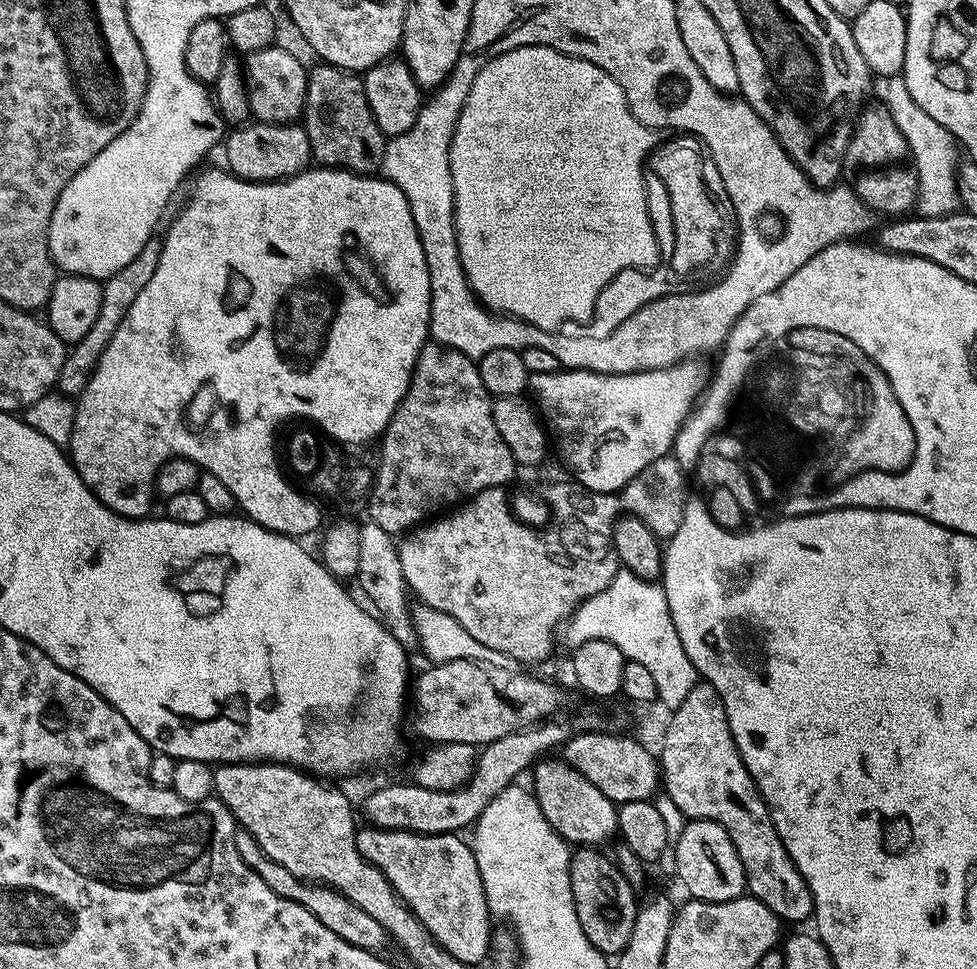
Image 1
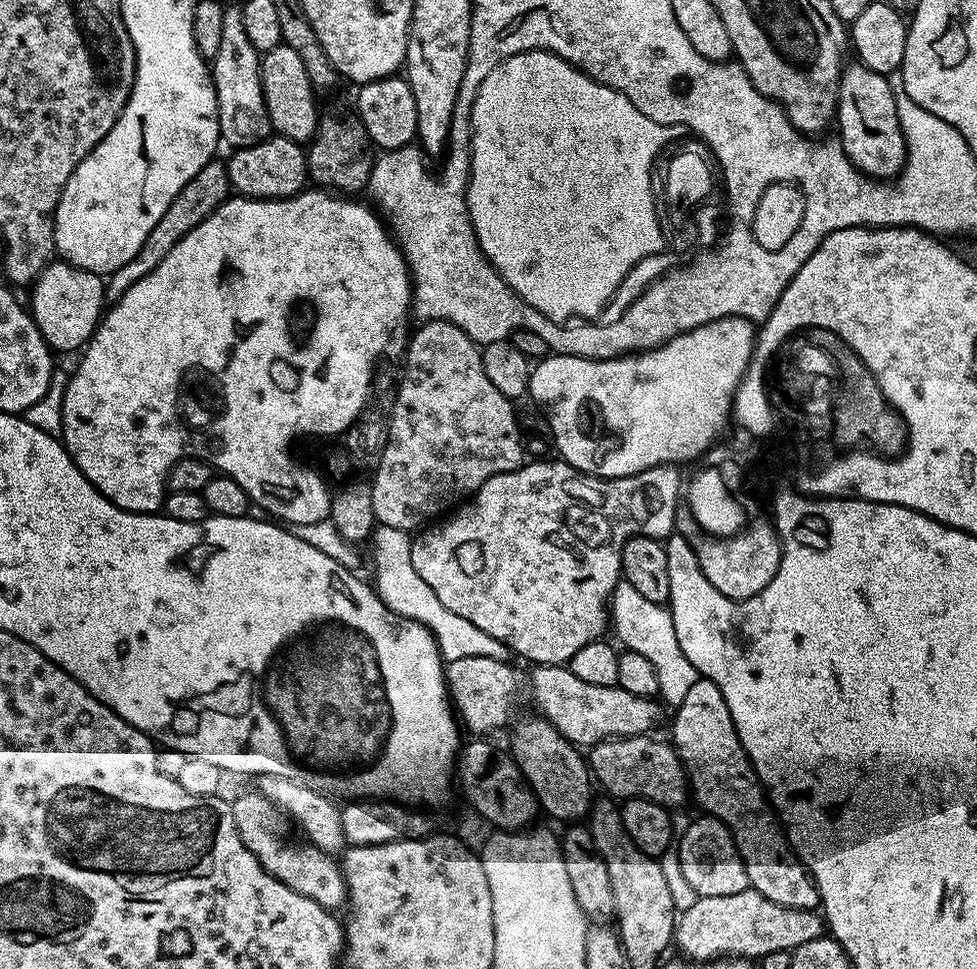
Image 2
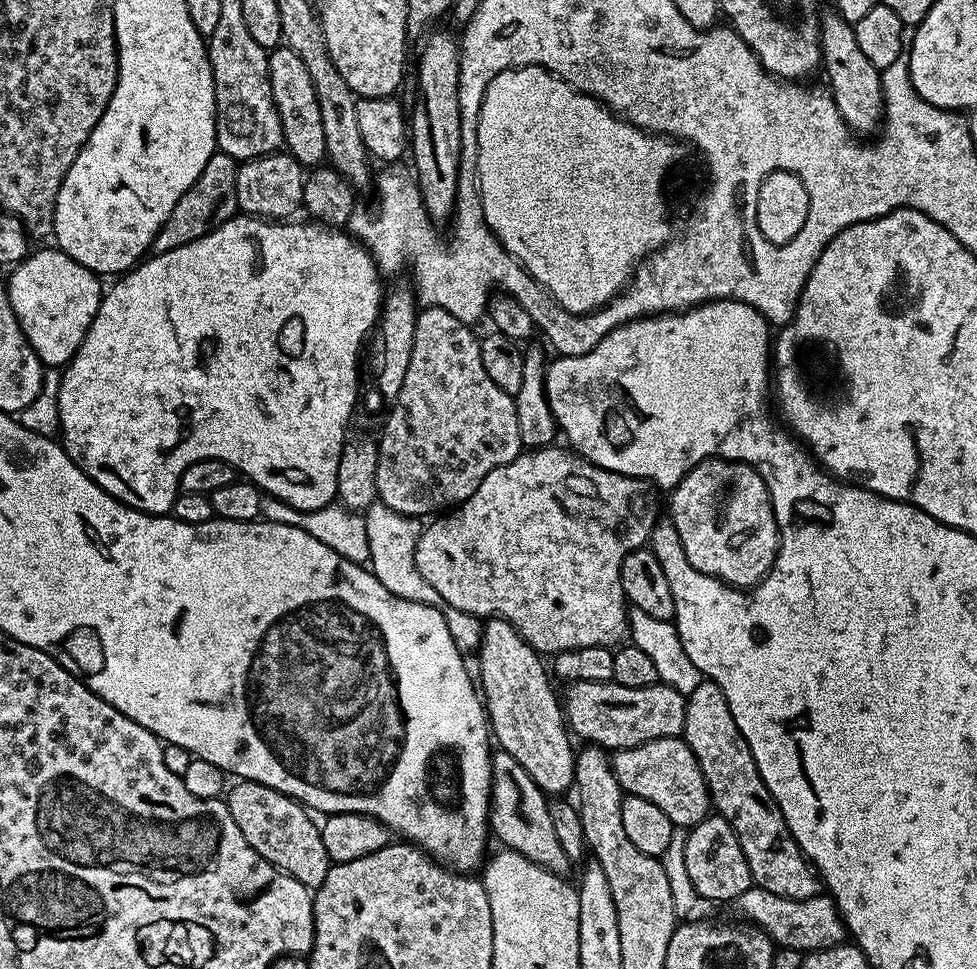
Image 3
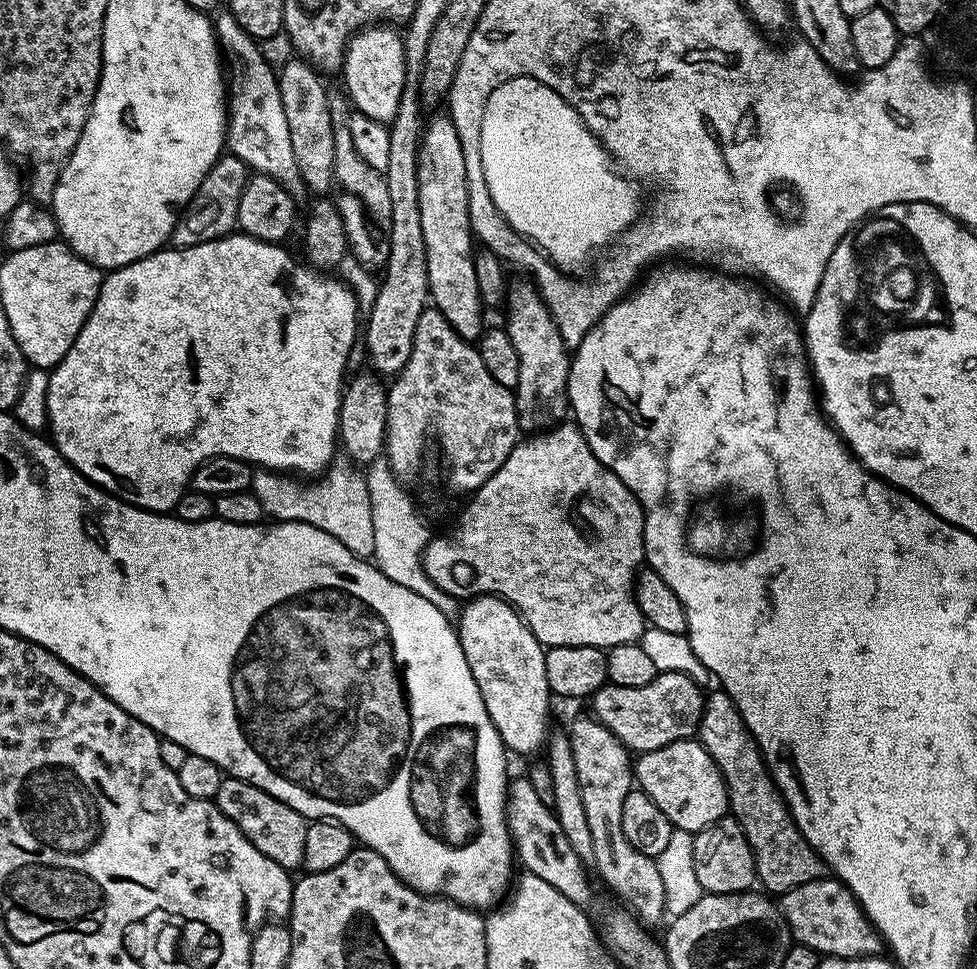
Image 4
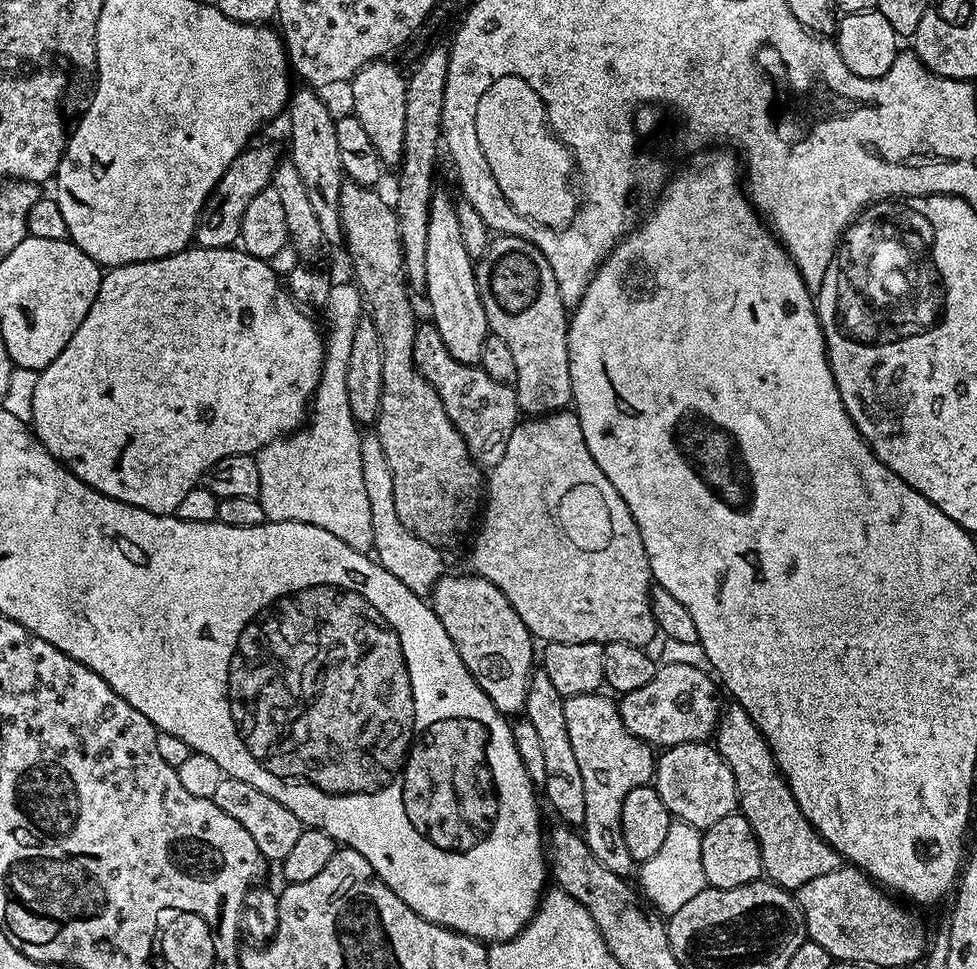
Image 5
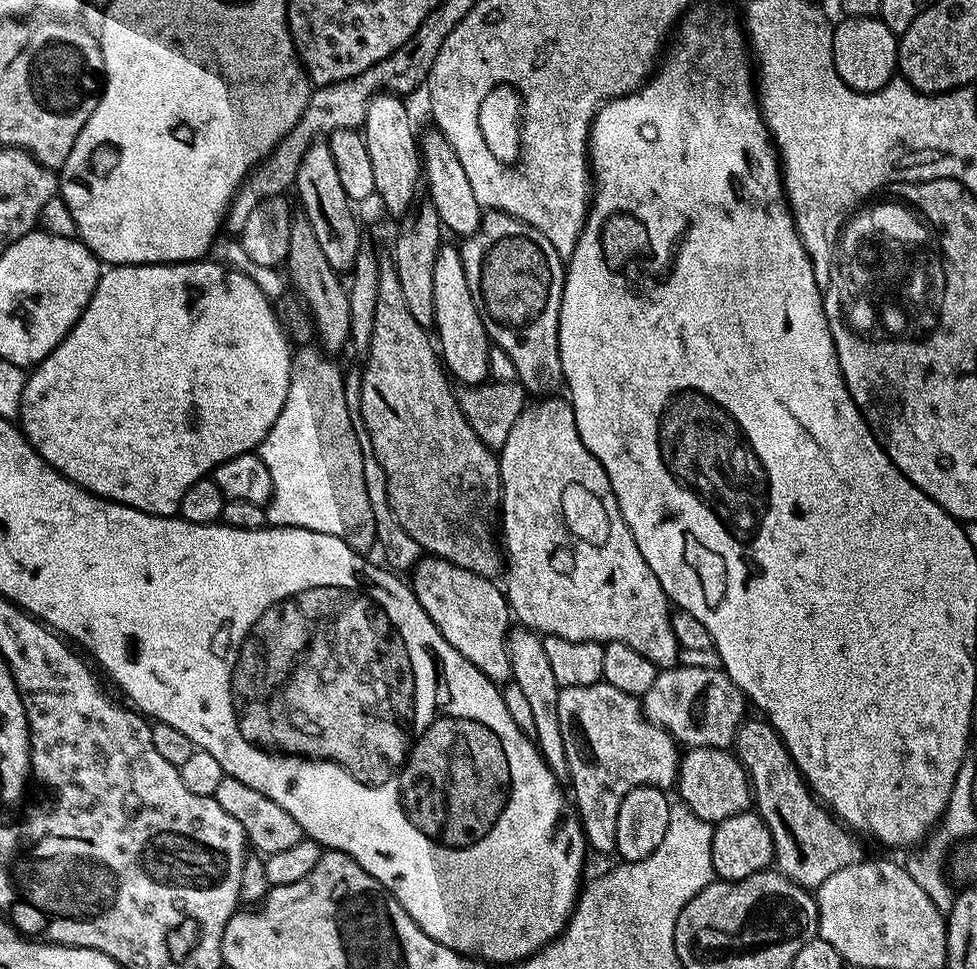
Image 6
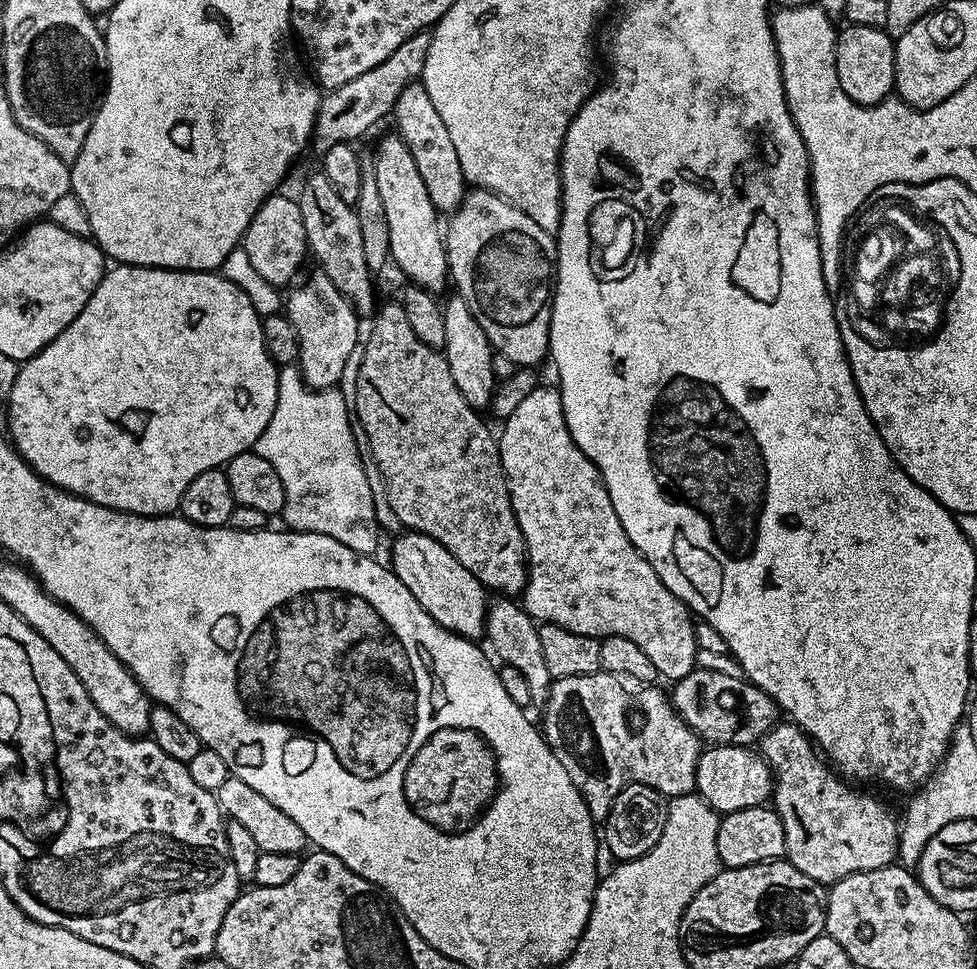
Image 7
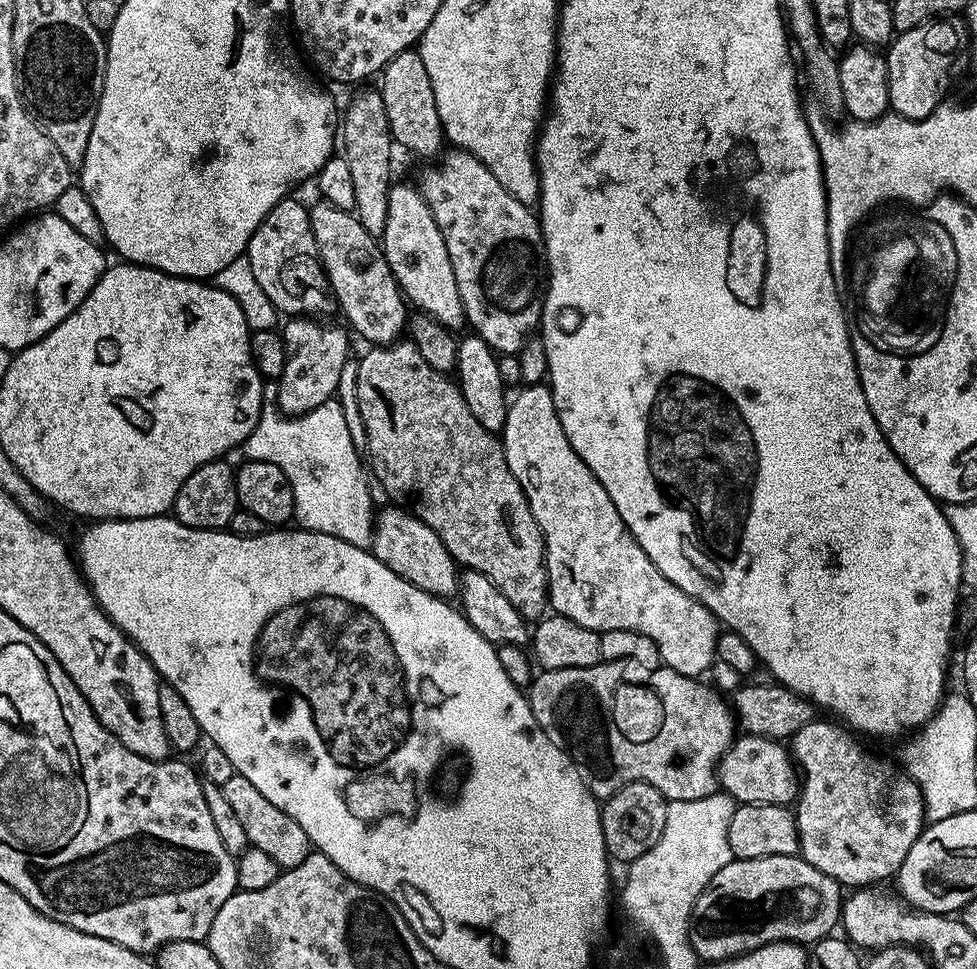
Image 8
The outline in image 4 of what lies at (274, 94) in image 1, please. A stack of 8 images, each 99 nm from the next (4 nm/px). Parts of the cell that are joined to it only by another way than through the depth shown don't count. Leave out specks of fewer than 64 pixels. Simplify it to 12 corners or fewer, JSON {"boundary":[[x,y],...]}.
{"boundary":[[307,60],[278,68],[291,148],[309,193],[334,185],[329,89]]}

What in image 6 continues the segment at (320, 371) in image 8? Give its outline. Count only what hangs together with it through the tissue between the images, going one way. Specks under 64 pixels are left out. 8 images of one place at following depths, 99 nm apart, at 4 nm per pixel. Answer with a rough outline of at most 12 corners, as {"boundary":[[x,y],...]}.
{"boundary":[[292,217],[284,264],[319,347],[351,334],[348,289],[310,220]]}

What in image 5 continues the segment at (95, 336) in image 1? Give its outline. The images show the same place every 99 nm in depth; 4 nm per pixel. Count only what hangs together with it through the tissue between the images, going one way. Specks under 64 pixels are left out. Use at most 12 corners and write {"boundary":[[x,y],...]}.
{"boundary":[[249,146],[204,204],[195,243],[231,248],[278,163]]}

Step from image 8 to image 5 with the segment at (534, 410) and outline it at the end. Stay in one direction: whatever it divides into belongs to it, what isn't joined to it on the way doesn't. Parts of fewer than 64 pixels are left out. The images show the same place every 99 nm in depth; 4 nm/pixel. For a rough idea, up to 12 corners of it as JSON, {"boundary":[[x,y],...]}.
{"boundary":[[575,411],[524,418],[471,571],[537,641],[658,633]]}

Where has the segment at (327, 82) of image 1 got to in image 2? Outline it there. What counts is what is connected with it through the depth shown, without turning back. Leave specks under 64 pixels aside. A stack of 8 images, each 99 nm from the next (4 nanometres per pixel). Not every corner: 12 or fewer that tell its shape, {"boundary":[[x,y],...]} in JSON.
{"boundary":[[325,111],[309,181],[356,194],[374,156],[356,115]]}

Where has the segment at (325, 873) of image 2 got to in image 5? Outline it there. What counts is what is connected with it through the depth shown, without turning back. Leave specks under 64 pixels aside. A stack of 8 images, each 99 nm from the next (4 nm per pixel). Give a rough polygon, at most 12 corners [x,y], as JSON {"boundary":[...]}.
{"boundary":[[233,776],[211,800],[268,862],[305,830],[294,810]]}

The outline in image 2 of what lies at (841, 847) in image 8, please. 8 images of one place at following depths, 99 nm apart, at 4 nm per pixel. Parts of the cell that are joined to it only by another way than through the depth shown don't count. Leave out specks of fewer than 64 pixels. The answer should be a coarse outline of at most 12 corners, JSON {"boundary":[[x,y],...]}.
{"boundary":[[712,680],[675,705],[691,795],[732,831],[750,887],[820,908]]}

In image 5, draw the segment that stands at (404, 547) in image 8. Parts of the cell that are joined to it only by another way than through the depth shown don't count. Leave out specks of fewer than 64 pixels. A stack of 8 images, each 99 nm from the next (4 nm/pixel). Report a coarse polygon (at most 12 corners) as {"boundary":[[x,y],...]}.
{"boundary":[[445,574],[430,593],[466,670],[523,713],[534,637],[506,594]]}

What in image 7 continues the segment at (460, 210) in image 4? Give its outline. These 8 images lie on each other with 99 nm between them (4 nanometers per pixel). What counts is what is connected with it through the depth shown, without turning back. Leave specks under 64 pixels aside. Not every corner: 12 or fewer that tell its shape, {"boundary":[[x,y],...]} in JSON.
{"boundary":[[455,294],[442,304],[442,351],[462,398],[491,405],[494,349]]}

